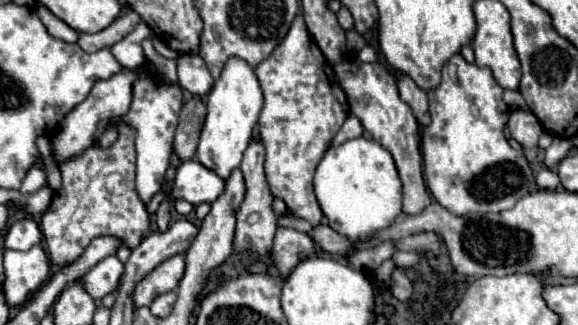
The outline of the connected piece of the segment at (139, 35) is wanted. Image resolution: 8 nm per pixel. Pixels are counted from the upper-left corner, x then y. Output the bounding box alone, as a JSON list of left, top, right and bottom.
[113,23,151,69]

